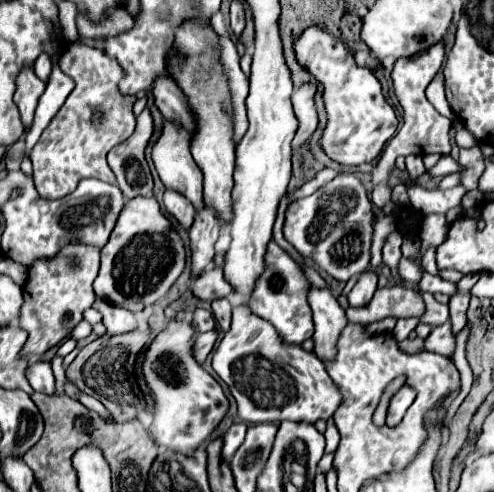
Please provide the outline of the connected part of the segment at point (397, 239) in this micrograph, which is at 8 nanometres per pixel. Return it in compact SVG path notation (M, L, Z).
M398 232L390 234L382 249L382 261L389 266L391 274L396 278L397 285L402 285L404 279L398 272L398 262L402 257L401 245L403 237Z

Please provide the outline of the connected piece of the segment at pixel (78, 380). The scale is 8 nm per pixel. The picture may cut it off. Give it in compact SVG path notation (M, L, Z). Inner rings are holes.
M150 328L134 330L118 336L108 336L108 334L100 336L80 350L80 354L68 366L66 376L74 382L74 386L80 392L86 392L98 398L110 410L116 422L134 420L138 412L146 410L146 400L136 380L136 358L138 358L138 352L146 350L152 340L154 340L154 334Z

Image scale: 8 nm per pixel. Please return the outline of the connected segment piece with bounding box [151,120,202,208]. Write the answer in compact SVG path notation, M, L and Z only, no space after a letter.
M164 120L162 136L152 146L151 157L164 186L178 190L194 204L194 208L200 208L202 176L200 168L192 164L192 156L188 156L188 140L190 132L184 126Z

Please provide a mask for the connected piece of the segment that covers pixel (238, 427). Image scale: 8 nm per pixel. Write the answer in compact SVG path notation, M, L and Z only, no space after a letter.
M244 422L232 424L232 426L228 428L228 432L224 434L224 446L222 446L222 456L224 456L224 458L234 456L234 452L238 450L238 446L244 442L246 430L248 430L248 424L244 424Z

